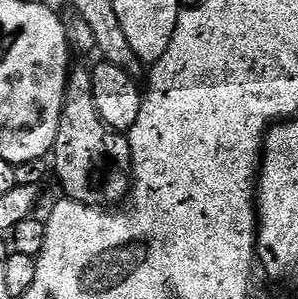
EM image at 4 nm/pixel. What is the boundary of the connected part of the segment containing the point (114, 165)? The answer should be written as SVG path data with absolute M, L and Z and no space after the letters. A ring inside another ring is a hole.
M72 67L67 74L61 122L53 149L53 176L63 187L62 195L94 208L110 209L131 195L131 147L124 133L113 130L97 114L93 99L91 68Z

